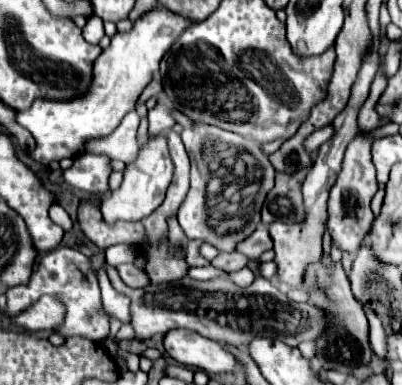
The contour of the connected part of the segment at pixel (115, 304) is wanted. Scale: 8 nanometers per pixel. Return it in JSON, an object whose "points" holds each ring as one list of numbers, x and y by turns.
{"points":[[102,267,99,269,99,287,101,287,101,297,103,297,103,307,105,307,105,313,109,313,109,317,117,317,121,319,123,323,129,323,129,297,117,293,111,283,109,283,109,278]]}

